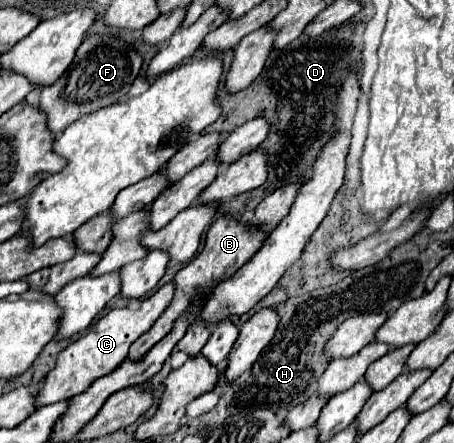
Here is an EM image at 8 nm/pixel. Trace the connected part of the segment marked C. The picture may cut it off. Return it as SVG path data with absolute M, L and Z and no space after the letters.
M166 284L162 286L156 294L152 294L150 298L142 300L138 306L134 308L114 308L110 310L104 318L100 318L86 334L82 334L78 340L74 340L72 344L68 344L56 358L56 366L46 374L42 386L36 392L36 400L34 406L46 406L46 404L56 404L62 400L68 400L76 394L86 392L86 388L90 388L90 384L106 374L110 374L118 364L122 364L122 360L126 360L128 356L128 348L130 344L140 338L154 322L156 318L166 310L166 306L170 304L174 296L174 284Z

